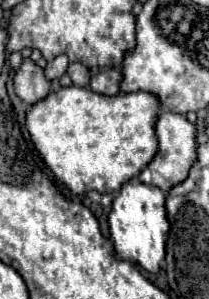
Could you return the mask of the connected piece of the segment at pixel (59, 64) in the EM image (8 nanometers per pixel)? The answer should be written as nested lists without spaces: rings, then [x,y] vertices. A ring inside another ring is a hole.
[[[57,55],[53,61],[47,63],[45,75],[47,75],[47,79],[59,79],[67,71],[67,67],[69,67],[67,55]]]

